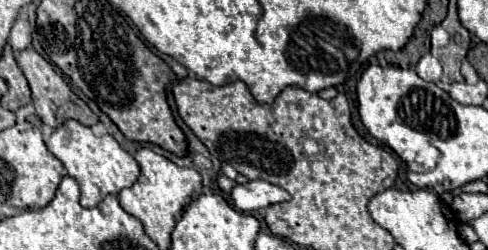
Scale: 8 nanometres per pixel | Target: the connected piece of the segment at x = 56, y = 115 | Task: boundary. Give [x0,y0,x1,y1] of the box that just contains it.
[16,47,98,127]

